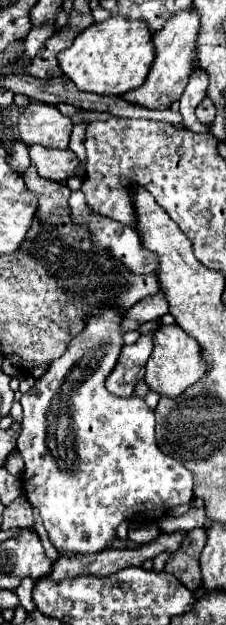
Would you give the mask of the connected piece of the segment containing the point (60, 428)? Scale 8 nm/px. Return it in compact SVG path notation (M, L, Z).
M100 309L92 313L84 331L68 343L66 353L54 359L32 389L20 397L24 423L16 449L24 459L22 491L30 505L38 509L50 543L60 553L92 555L110 549L122 521L154 523L172 507L192 499L192 473L156 447L154 411L140 397L120 399L104 387L104 379L114 369L124 345L120 319L122 311Z

